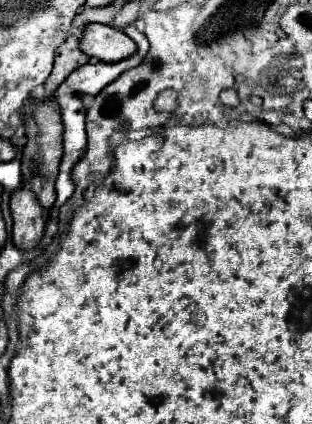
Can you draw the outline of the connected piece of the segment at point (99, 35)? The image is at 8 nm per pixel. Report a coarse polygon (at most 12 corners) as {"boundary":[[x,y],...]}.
{"boundary":[[86,24],[78,46],[86,56],[118,62],[136,52],[124,32]]}

